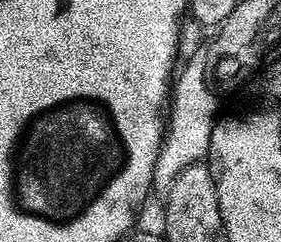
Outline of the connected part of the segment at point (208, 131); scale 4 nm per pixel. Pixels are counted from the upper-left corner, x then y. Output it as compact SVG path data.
M190 57L187 59L190 60L187 61L186 68L183 71L181 68L177 72L172 83L172 98L168 103L168 126L165 128L162 146L158 148L154 166L152 187L156 195L158 191L158 199L162 201L168 197L176 177L180 177L180 173L184 169L188 169L194 163L203 162L209 156L212 133L216 126L216 120L219 118L218 103L214 100L215 92L208 82L205 58Z

